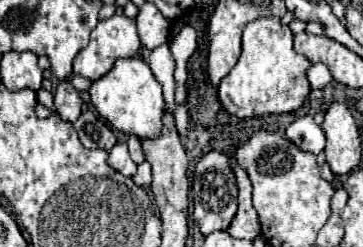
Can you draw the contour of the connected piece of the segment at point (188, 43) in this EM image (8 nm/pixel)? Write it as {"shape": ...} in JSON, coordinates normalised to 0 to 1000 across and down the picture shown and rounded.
{"shape":[[[507,105],[496,138],[468,170],[468,211],[485,243],[485,413],[512,413],[512,251],[540,202],[540,121],[529,105]]]}

